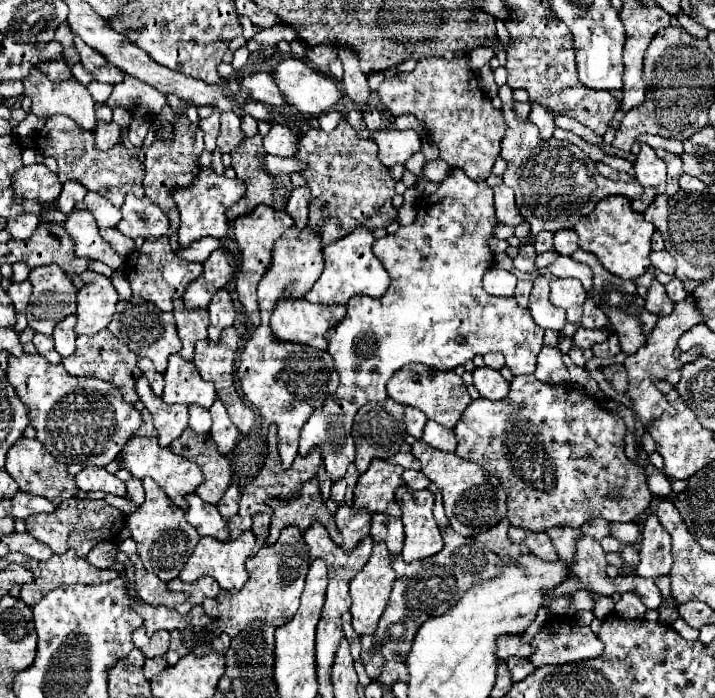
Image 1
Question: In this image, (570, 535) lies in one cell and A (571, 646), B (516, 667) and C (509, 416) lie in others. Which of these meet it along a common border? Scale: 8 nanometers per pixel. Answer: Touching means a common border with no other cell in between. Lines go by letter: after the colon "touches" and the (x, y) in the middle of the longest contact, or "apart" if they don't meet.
A: apart
B: apart
C: touches (563, 526)

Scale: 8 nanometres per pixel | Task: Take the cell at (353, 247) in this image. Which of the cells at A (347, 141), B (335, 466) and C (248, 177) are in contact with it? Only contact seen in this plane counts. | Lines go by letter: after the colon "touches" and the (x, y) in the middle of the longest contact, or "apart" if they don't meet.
A: touches (349, 233)
B: touches (384, 269)
C: apart

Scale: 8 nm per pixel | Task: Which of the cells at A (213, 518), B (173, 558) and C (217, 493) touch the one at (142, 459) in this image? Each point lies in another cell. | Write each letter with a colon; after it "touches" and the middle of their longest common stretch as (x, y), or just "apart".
A: touches (187, 501)
B: touches (164, 492)
C: touches (190, 461)

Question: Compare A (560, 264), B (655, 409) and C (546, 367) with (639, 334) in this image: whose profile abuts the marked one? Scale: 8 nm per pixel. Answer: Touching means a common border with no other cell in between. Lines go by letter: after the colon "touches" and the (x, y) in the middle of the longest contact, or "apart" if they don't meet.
A: touches (588, 267)
B: touches (646, 337)
C: apart

